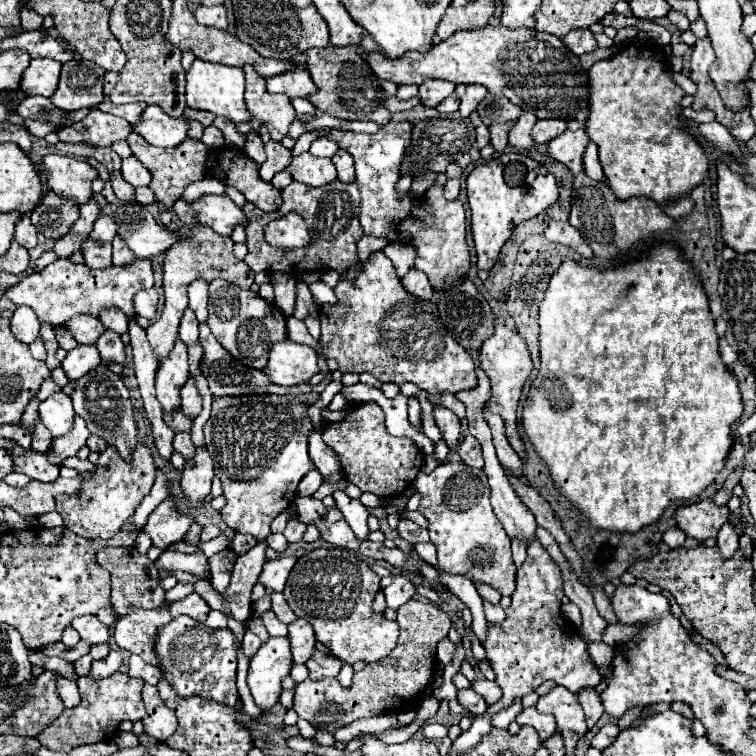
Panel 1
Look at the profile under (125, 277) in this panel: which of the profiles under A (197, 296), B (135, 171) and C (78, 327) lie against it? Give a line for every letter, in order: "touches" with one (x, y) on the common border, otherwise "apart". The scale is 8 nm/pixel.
A: apart
B: apart
C: touches (80, 314)

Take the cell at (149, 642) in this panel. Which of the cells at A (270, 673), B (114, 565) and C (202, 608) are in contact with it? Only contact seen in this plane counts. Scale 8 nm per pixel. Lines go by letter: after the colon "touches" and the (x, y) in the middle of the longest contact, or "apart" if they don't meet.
A: apart
B: touches (141, 608)
C: touches (169, 612)

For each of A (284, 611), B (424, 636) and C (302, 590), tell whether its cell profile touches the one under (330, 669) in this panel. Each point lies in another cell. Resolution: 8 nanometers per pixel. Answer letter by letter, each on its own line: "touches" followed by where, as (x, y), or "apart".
A: apart
B: touches (321, 678)
C: touches (336, 658)

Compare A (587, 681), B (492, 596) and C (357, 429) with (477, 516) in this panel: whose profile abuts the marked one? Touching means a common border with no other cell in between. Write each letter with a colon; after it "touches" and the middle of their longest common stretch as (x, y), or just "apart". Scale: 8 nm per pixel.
A: touches (514, 581)
B: touches (489, 585)
C: touches (416, 477)

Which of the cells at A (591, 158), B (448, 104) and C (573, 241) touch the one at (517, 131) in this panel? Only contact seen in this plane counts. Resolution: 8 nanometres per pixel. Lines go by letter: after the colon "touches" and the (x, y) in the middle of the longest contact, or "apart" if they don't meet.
A: apart
B: apart
C: apart

